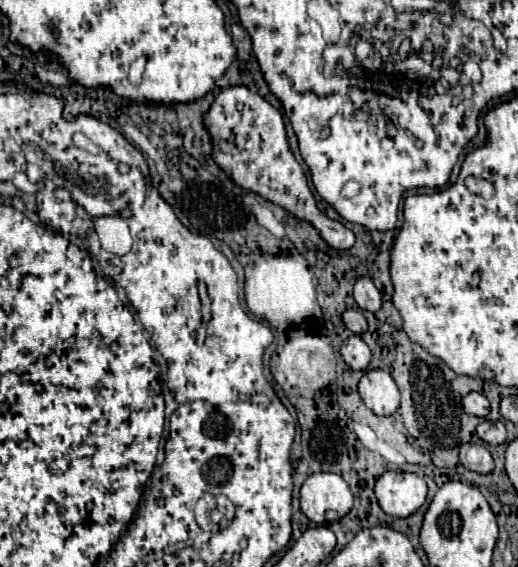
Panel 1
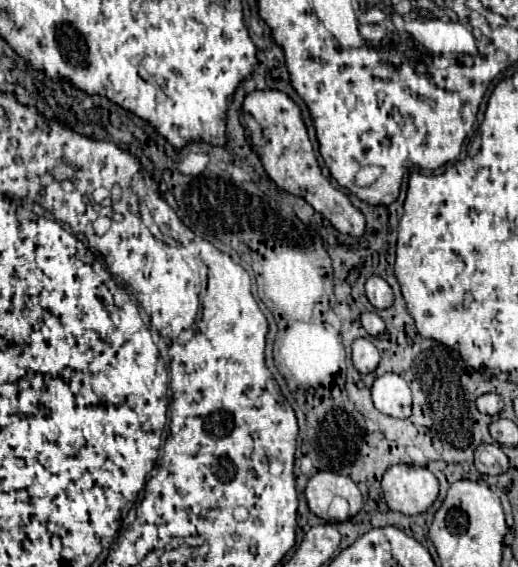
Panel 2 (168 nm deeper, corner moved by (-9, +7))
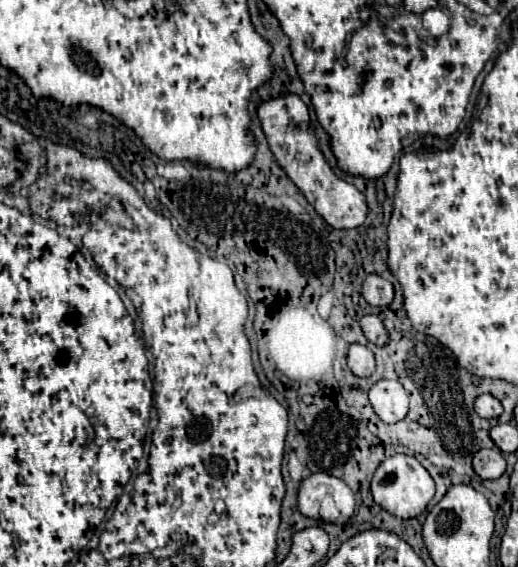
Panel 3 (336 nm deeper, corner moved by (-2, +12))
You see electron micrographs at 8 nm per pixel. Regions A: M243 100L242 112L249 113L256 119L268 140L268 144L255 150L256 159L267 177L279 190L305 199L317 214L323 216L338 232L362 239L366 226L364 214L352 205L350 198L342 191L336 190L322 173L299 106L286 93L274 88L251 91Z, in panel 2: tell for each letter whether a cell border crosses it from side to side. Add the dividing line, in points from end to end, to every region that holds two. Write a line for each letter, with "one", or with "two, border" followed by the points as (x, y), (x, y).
A: one

